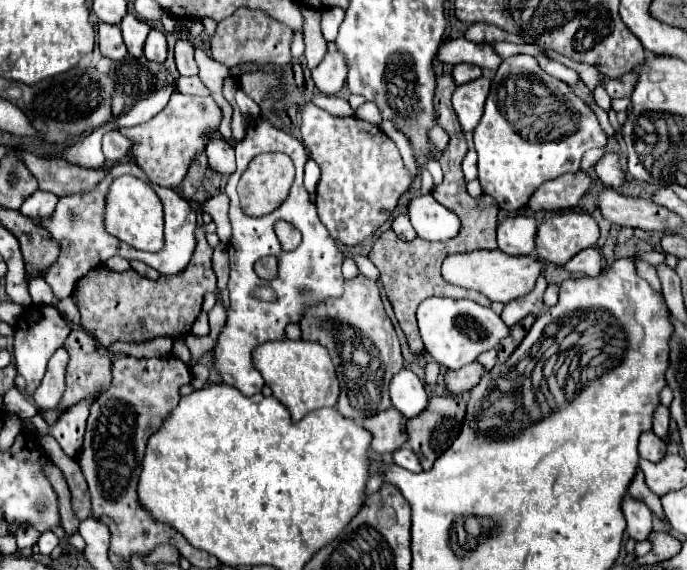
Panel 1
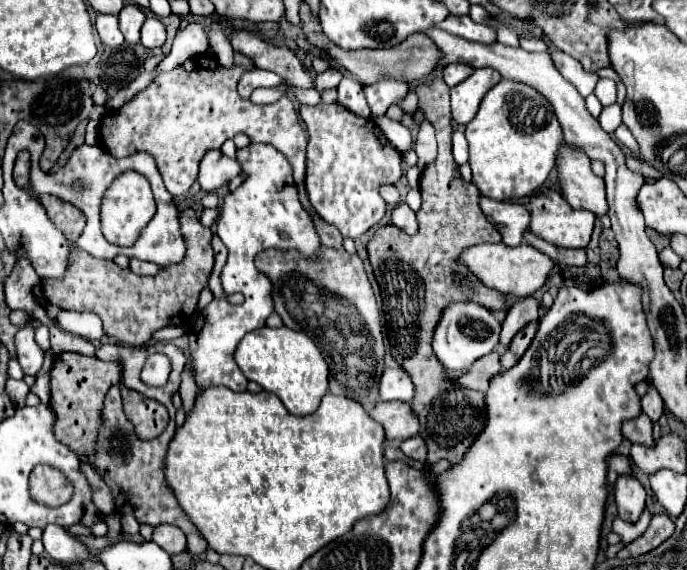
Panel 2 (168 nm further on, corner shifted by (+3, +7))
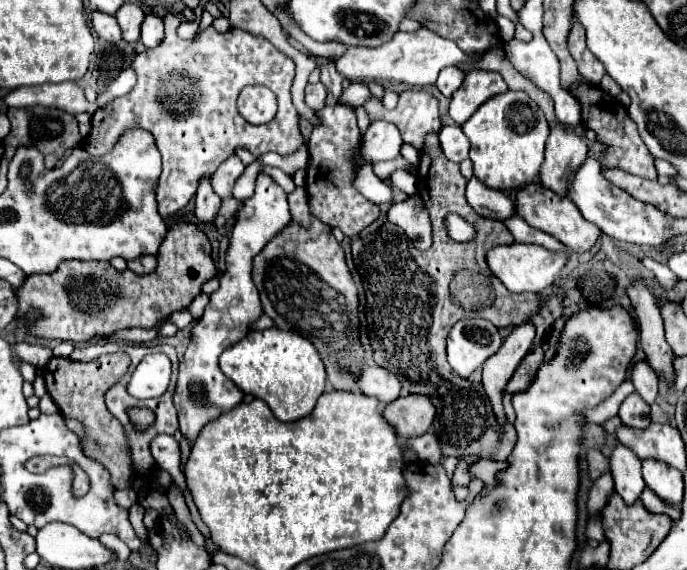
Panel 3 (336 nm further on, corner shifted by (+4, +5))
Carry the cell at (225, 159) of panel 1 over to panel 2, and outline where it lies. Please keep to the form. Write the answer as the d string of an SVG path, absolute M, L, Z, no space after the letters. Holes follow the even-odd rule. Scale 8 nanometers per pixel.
M210 149L200 163L198 183L202 191L214 191L222 185L228 185L228 181L232 181L238 173L240 165L236 159L226 157L220 149Z

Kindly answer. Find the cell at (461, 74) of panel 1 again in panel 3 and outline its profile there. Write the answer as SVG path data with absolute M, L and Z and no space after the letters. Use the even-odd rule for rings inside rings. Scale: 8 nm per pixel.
M445 67L445 69L441 69L439 79L437 79L435 85L439 87L439 91L441 91L445 97L451 97L453 91L457 91L457 89L461 87L463 77L465 77L465 73L463 73L461 69L457 69L457 67Z

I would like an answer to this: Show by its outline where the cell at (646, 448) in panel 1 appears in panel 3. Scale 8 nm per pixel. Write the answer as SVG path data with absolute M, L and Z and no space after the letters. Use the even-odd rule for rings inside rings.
M639 393L627 395L627 399L619 407L619 417L625 425L637 427L637 429L645 429L651 423L649 421L649 405L641 399Z

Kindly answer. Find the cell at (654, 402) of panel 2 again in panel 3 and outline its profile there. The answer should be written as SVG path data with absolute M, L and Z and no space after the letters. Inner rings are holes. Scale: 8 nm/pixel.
M641 361L641 363L635 363L633 369L631 369L631 383L635 387L635 391L651 405L657 397L657 375L655 371L651 369L649 363Z

